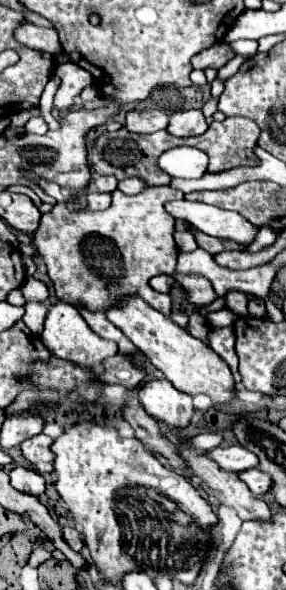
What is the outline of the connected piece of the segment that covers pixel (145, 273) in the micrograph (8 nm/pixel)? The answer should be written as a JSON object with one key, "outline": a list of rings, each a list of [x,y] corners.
{"outline":[[[25,171],[27,179],[31,179],[33,183],[39,183],[39,187],[51,195],[53,199],[57,199],[57,205],[53,207],[51,213],[45,213],[41,217],[41,225],[35,231],[35,241],[29,245],[19,245],[19,251],[25,255],[41,255],[47,263],[49,269],[49,277],[55,283],[55,291],[57,297],[69,303],[77,303],[81,301],[85,307],[95,309],[95,311],[103,311],[111,301],[117,301],[117,297],[125,297],[125,295],[139,295],[145,297],[145,301],[149,305],[153,305],[157,311],[161,311],[163,315],[171,315],[171,299],[169,295],[157,293],[151,285],[149,279],[155,275],[169,275],[180,283],[185,298],[193,305],[207,307],[211,305],[217,295],[211,287],[211,283],[201,277],[201,275],[182,275],[175,271],[177,265],[177,255],[179,255],[179,247],[173,239],[173,229],[175,229],[175,219],[165,211],[165,203],[173,201],[173,199],[183,199],[183,193],[179,189],[173,187],[147,187],[145,191],[141,191],[139,195],[125,195],[121,191],[113,191],[113,201],[105,211],[69,211],[67,205],[67,193],[63,187],[59,187],[57,183],[49,183],[43,179],[37,179],[37,175]]]}

